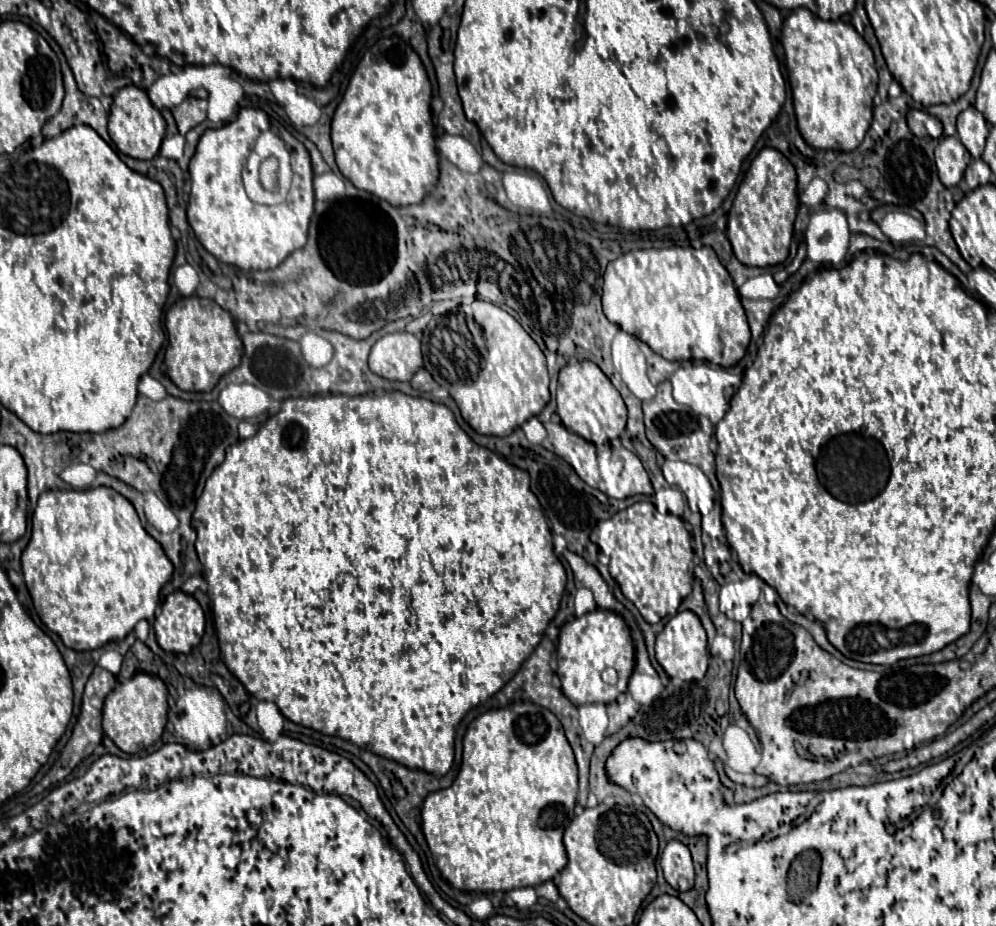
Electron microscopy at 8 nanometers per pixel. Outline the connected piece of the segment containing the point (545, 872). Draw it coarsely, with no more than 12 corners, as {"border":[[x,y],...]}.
{"border":[[534,703],[476,717],[422,805],[462,891],[568,863],[578,769]]}

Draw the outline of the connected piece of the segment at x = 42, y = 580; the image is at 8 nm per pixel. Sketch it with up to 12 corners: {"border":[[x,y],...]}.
{"border":[[110,487],[46,491],[22,574],[74,651],[154,619],[172,563]]}

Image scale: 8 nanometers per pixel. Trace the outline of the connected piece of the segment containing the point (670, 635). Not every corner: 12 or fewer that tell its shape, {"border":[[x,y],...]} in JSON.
{"border":[[692,611],[674,615],[656,637],[670,677],[706,675],[706,633]]}

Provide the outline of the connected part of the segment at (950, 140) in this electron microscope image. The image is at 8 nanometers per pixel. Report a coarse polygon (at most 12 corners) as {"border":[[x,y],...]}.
{"border":[[958,137],[936,145],[938,177],[946,187],[962,181],[970,153]]}

